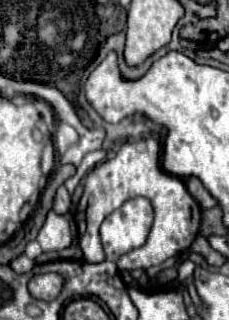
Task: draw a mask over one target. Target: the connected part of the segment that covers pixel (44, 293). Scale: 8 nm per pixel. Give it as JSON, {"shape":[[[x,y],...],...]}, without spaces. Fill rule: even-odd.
{"shape":[[[40,274],[30,280],[28,290],[38,300],[54,300],[60,294],[62,284],[64,280],[60,274]]]}

